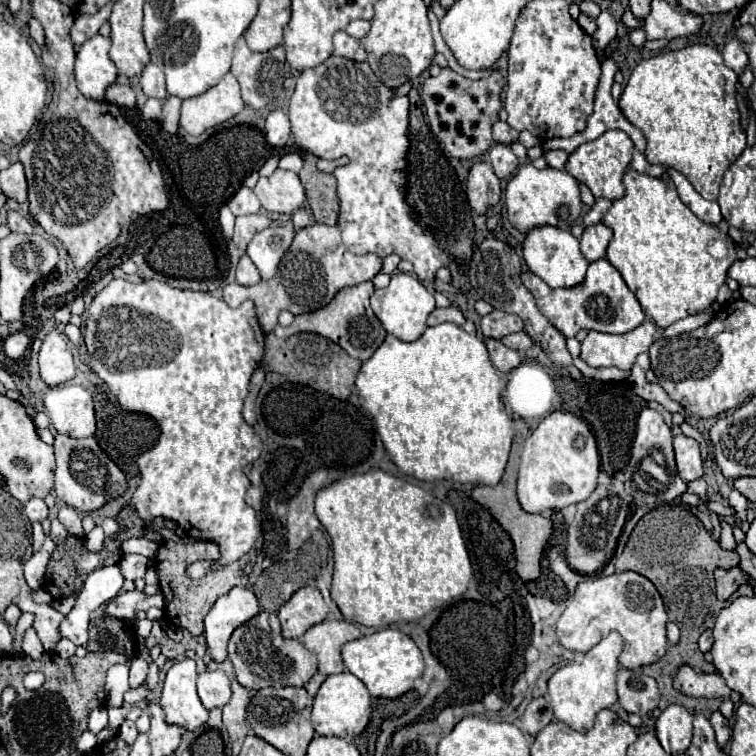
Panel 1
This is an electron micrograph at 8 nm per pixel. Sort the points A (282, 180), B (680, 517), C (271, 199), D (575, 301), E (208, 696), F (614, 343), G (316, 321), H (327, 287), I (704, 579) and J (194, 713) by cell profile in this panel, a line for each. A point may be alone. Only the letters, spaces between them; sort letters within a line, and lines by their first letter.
A C
B I
D
E
F
G
H
J

